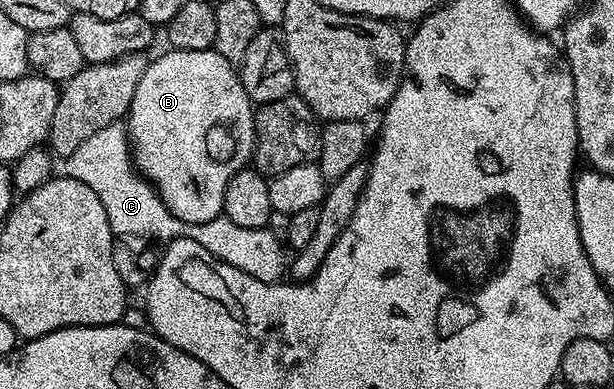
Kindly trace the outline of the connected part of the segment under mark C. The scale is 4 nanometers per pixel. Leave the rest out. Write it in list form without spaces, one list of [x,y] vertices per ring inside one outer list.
[[[123,121],[106,124],[106,128],[94,132],[94,136],[89,136],[75,152],[70,152],[70,156],[63,159],[62,166],[67,177],[82,180],[82,184],[86,184],[86,188],[92,189],[94,196],[102,200],[102,208],[106,208],[106,220],[110,220],[113,235],[136,234],[139,238],[155,240],[160,244],[183,235],[202,244],[202,248],[206,248],[206,252],[215,258],[222,259],[226,264],[258,280],[278,282],[285,277],[285,247],[271,229],[241,228],[239,224],[234,224],[234,220],[223,216],[202,224],[180,222],[178,216],[166,208],[151,182],[134,169],[132,147]]]

